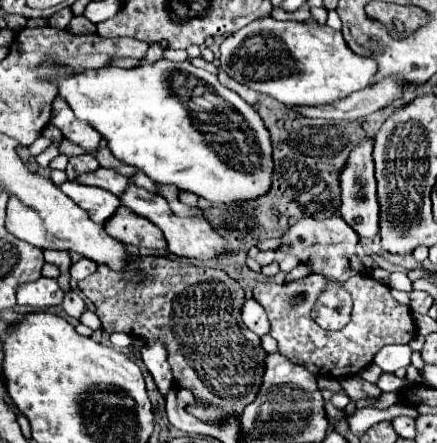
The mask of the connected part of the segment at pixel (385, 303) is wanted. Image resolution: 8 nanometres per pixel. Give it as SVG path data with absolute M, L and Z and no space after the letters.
M312 273L300 281L284 281L280 285L270 279L254 283L252 295L264 307L270 319L270 335L278 341L278 351L292 363L306 367L314 375L342 379L356 375L366 365L370 365L380 347L390 343L410 343L410 339L416 335L416 325L408 307L400 305L392 297L388 285L378 283L366 273L342 281L342 287L350 293L354 301L348 325L340 331L326 331L318 327L310 311L314 309L318 297L326 291L328 285L330 279L320 273Z

